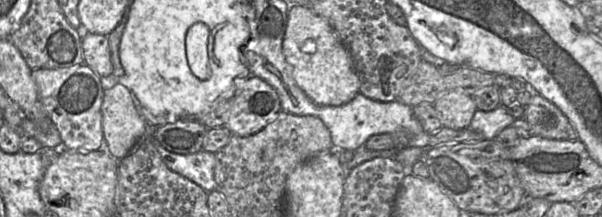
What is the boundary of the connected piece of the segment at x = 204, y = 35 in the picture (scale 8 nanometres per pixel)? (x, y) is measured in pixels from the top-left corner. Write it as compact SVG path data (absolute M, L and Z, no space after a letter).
M202 22L192 25L186 35L186 55L191 72L200 80L211 75L208 59L208 38L210 31Z

